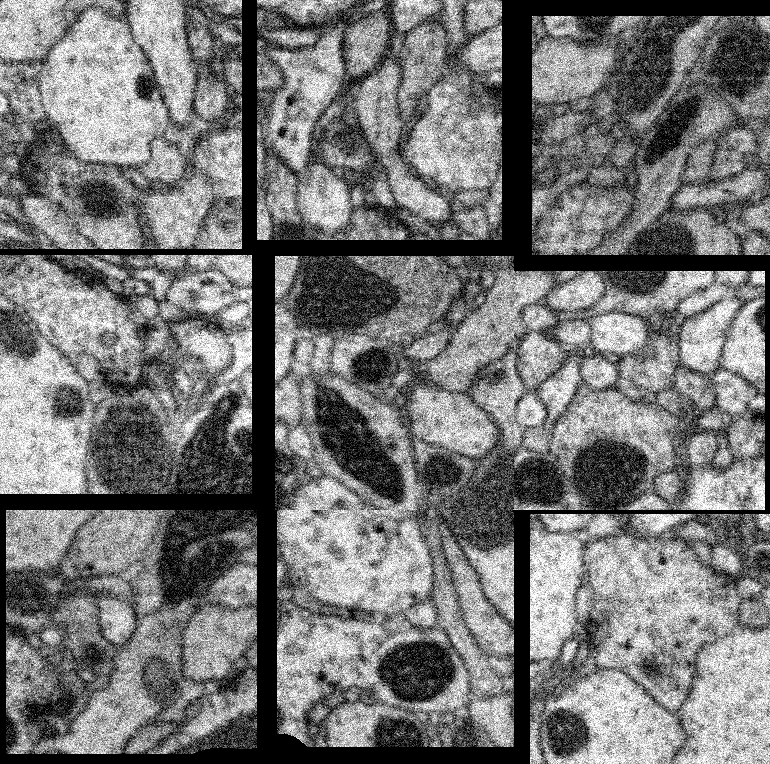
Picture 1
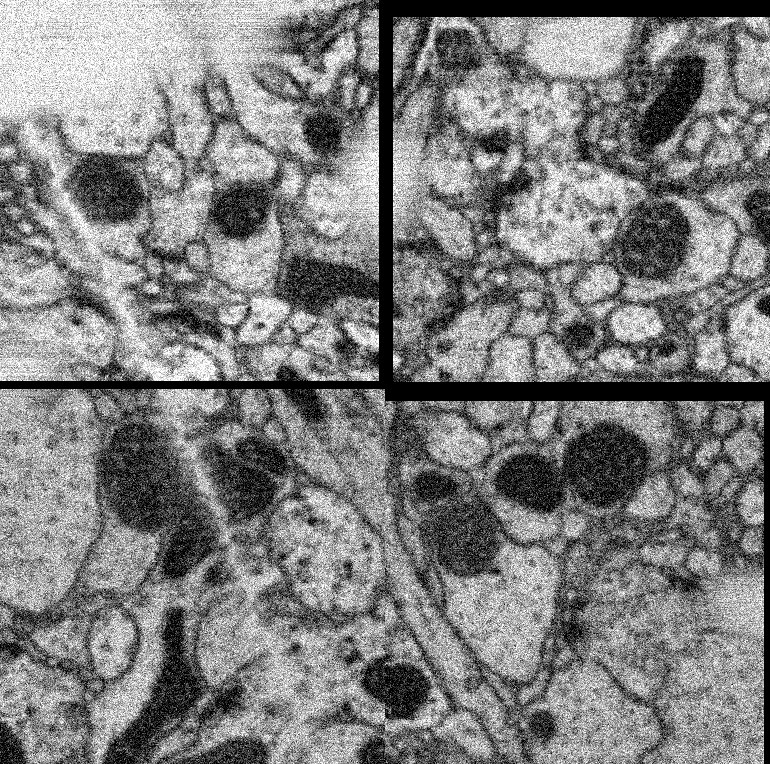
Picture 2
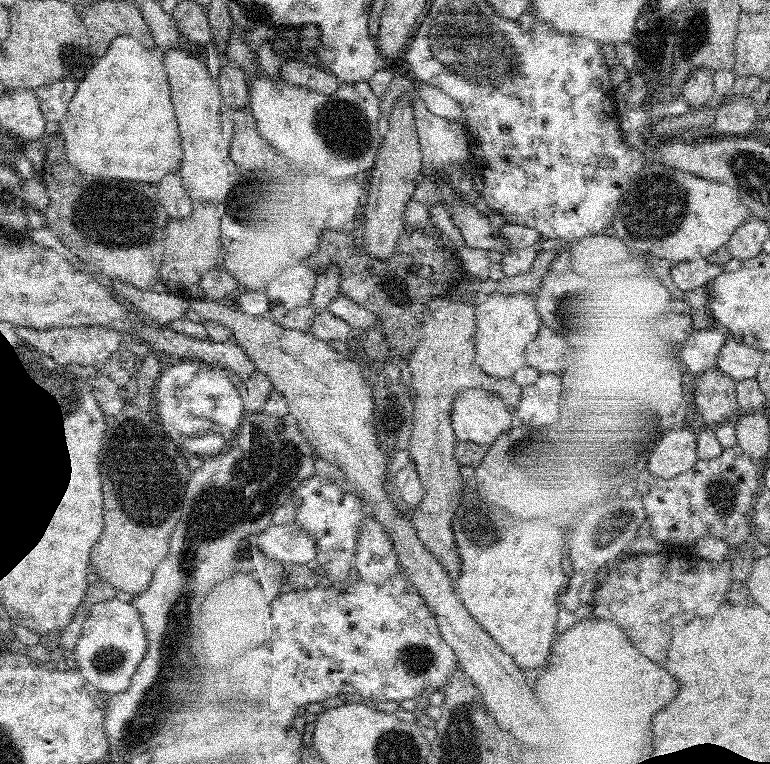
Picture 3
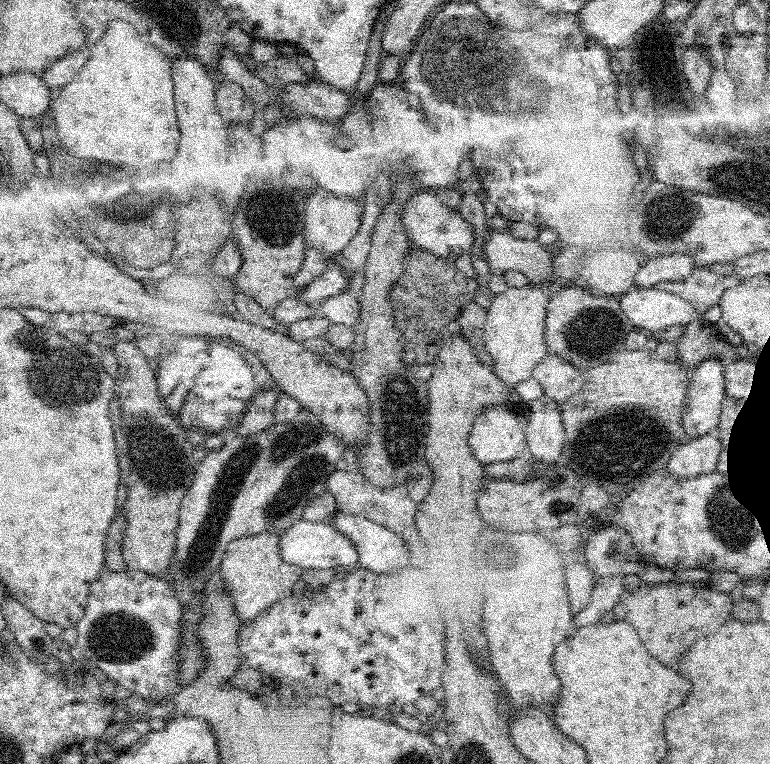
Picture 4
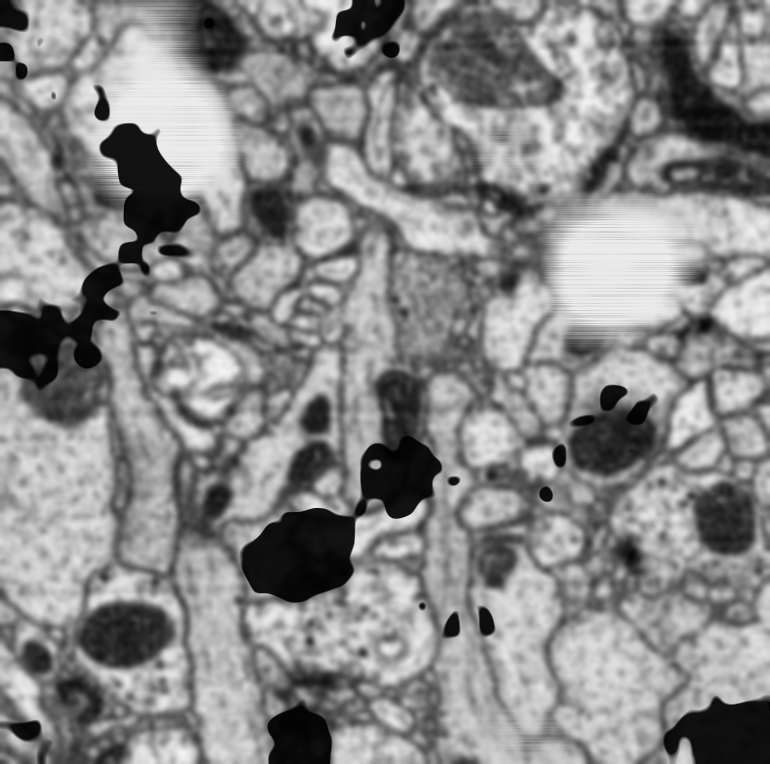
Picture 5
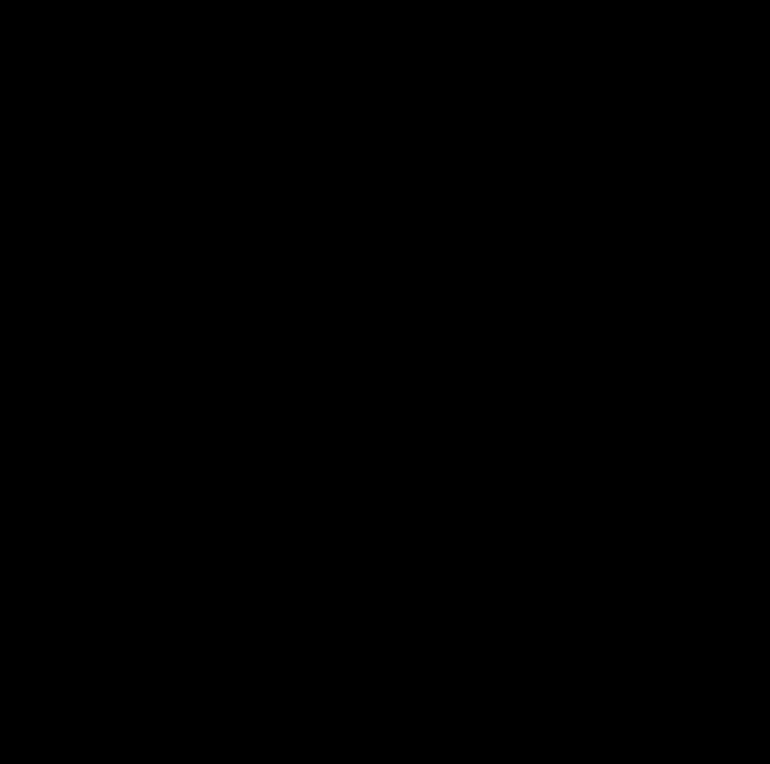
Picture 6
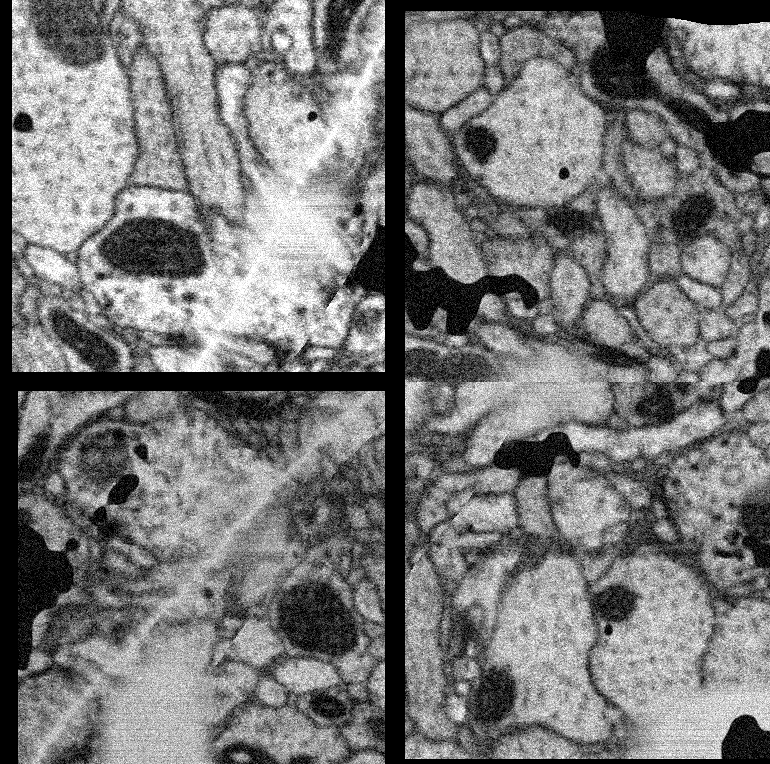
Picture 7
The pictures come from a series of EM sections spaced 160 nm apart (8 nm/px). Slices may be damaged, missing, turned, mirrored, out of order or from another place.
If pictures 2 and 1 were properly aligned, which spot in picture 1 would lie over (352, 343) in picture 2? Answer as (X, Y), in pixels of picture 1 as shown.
(380, 354)

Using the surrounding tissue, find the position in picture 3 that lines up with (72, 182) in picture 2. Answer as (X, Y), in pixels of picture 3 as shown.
(87, 209)

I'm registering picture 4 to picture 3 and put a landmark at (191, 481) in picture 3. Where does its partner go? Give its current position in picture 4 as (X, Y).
(198, 462)

